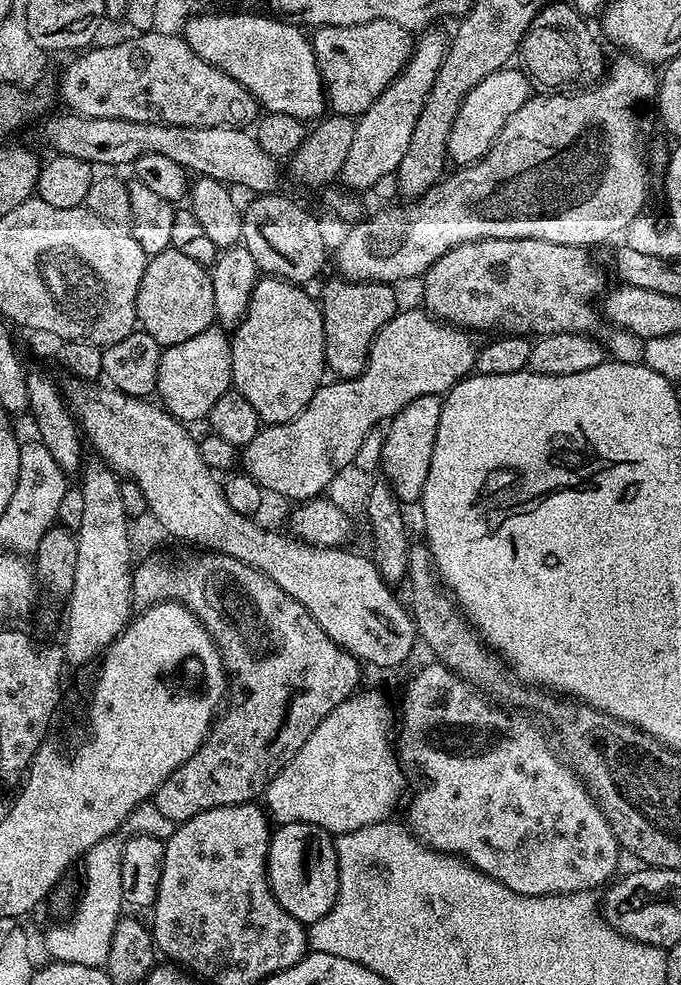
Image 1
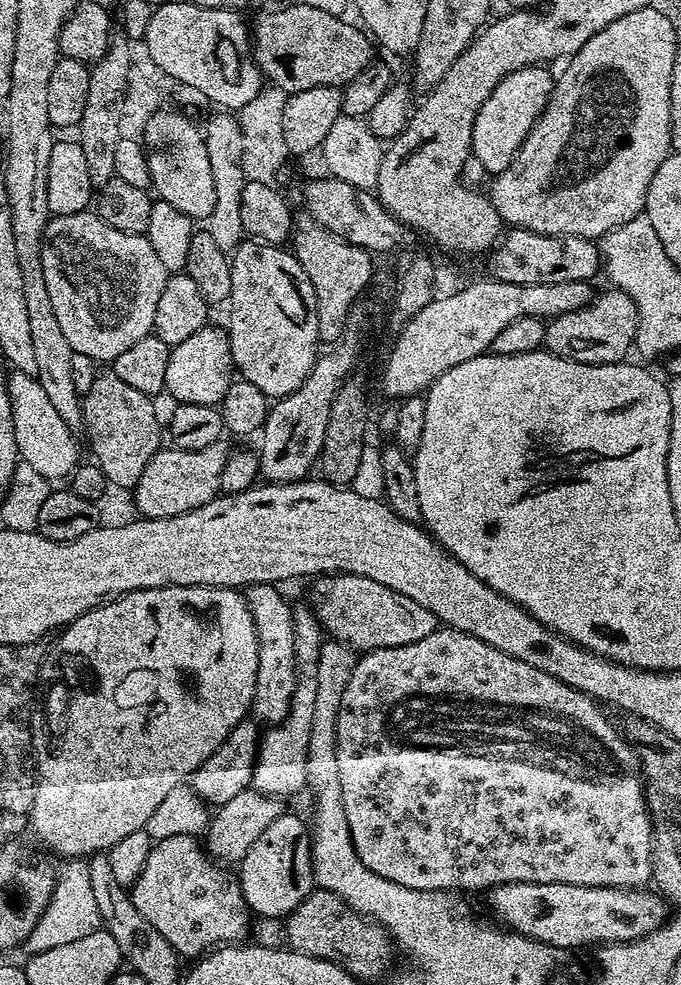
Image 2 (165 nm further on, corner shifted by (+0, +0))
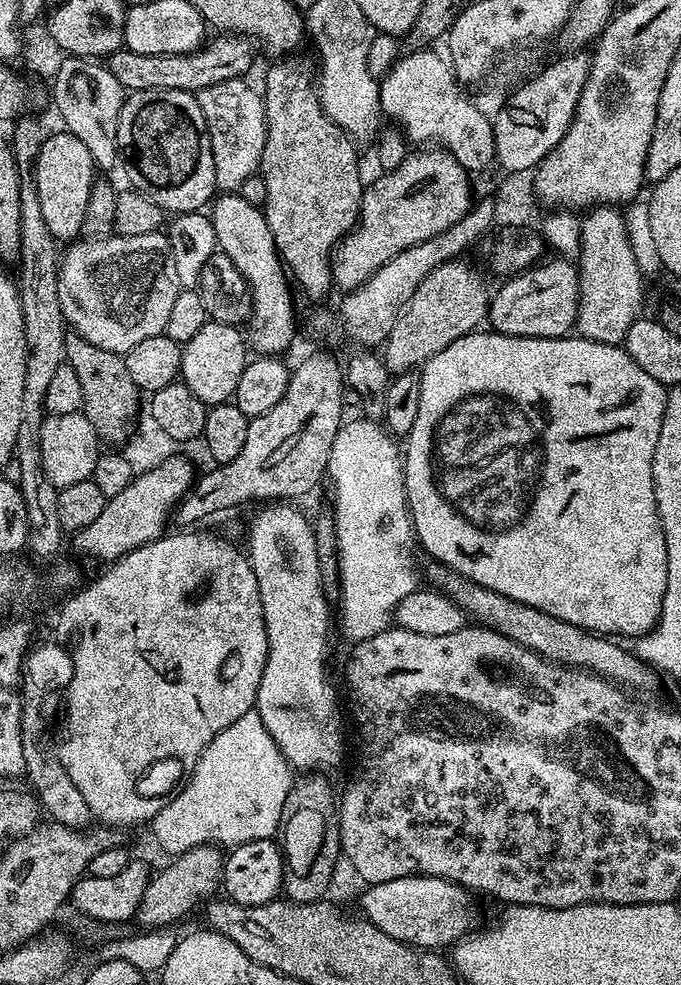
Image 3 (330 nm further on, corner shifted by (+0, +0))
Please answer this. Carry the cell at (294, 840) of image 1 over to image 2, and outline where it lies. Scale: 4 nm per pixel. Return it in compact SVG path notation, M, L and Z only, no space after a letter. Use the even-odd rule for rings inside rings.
M291 814L279 816L258 834L254 846L239 860L239 868L240 889L249 909L260 918L286 918L314 890L309 825Z

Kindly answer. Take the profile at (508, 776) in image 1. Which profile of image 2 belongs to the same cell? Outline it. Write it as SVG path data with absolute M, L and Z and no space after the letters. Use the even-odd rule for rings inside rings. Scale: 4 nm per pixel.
M447 626L437 627L436 631L426 634L426 638L418 642L410 642L406 646L379 648L373 652L363 653L352 668L350 682L346 682L346 694L342 694L342 706L338 710L338 726L336 727L338 779L342 782L342 798L338 808L346 818L346 826L350 826L348 839L351 851L356 852L358 858L362 858L362 866L374 870L374 874L382 874L382 878L390 878L390 882L398 882L398 886L410 886L410 890L426 890L427 892L455 890L460 894L482 891L483 893L485 890L496 888L504 883L569 883L573 886L643 889L652 880L652 817L648 811L640 761L633 745L626 739L625 733L619 727L616 729L615 722L603 710L605 711L585 692L566 686L558 682L558 678L534 666L526 666L526 662L518 662L518 658L510 658L510 654L502 654L502 650L494 650L494 646Z

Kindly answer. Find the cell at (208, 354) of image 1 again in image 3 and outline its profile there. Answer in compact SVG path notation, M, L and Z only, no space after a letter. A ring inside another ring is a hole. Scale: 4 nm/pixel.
M209 320L202 326L202 330L198 330L198 334L194 334L194 338L190 338L188 344L183 345L180 354L179 379L206 406L229 403L236 395L238 378L242 378L242 370L249 362L250 352L247 351L249 352L245 333L237 325Z

